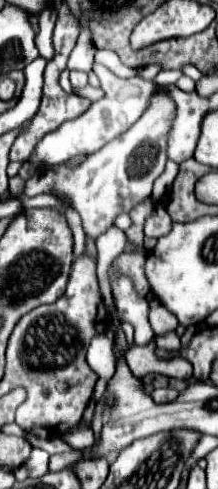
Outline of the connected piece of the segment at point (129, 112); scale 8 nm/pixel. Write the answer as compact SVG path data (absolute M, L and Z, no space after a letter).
M95 64L93 72L101 80L101 88L103 88L105 96L101 100L93 102L79 118L63 122L63 126L59 126L59 130L53 130L53 134L47 134L45 138L39 140L35 154L31 154L31 158L19 170L18 175L23 180L28 180L38 167L43 165L59 165L61 162L77 156L77 154L93 154L95 150L99 150L101 146L105 146L107 142L111 142L113 138L123 134L135 120L141 118L145 106L149 104L151 94L155 92L155 82L143 80L139 76L129 78L129 80L117 78L113 72L109 72L101 64Z

